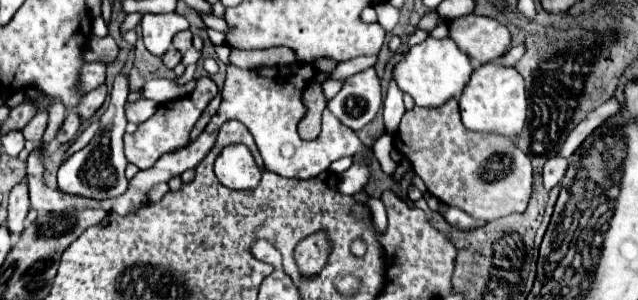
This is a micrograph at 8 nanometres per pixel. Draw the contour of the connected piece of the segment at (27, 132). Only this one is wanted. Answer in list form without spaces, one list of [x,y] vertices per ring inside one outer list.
[[[36,113],[36,117],[22,129],[26,141],[40,143],[40,141],[42,141],[42,135],[44,135],[44,131],[46,131],[46,121],[48,121],[48,115]]]

